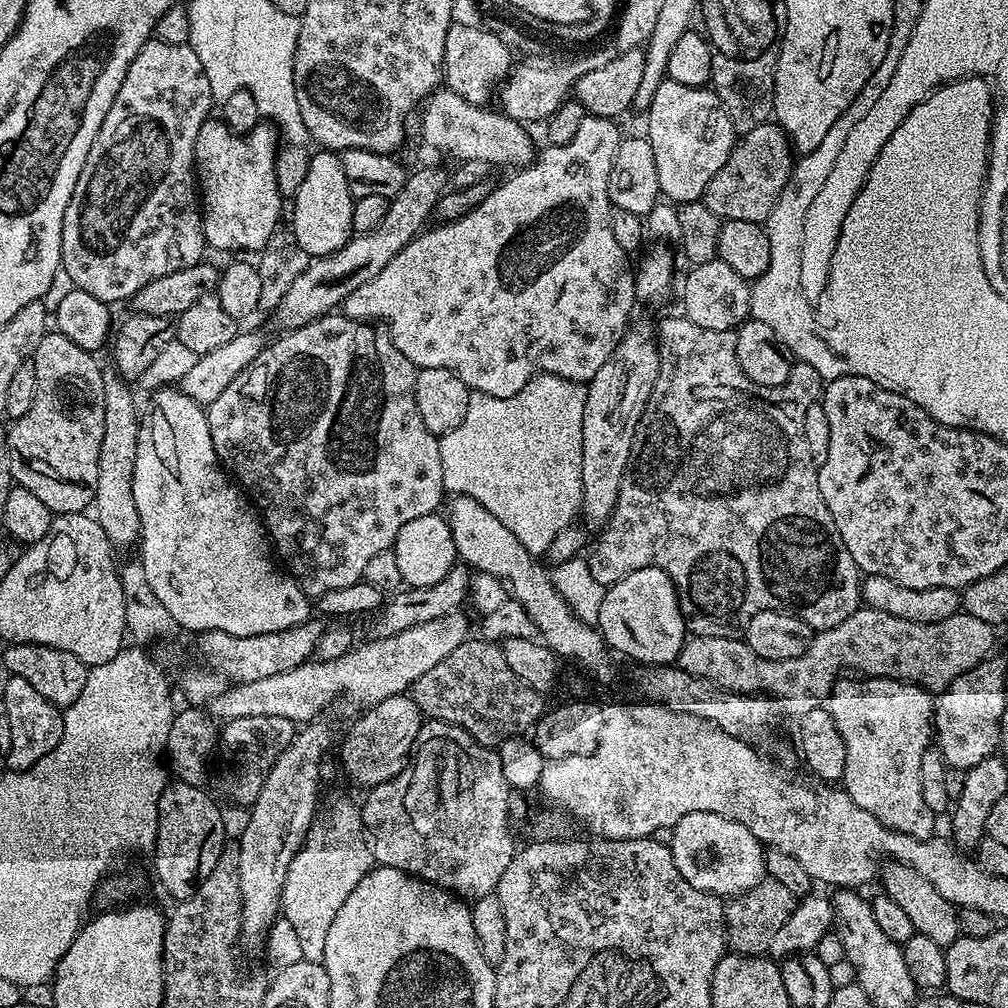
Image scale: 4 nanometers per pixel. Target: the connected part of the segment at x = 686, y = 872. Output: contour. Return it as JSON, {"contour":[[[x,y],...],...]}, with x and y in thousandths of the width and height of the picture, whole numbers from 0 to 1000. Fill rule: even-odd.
{"contour":[[[703,806],[681,808],[681,812],[677,812],[666,822],[665,829],[669,859],[673,859],[677,871],[681,871],[685,879],[692,879],[692,883],[706,885],[715,891],[725,891],[759,872],[759,838],[730,813]]]}

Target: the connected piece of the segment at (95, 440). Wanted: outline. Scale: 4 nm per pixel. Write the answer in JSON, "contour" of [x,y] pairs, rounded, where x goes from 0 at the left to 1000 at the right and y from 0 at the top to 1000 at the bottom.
{"contour":[[[55,327],[45,329],[31,358],[36,372],[34,403],[22,415],[8,421],[10,466],[17,481],[35,490],[53,510],[83,508],[94,497],[97,486],[97,446],[101,446],[101,419],[105,419],[103,369],[96,354],[81,347]]]}

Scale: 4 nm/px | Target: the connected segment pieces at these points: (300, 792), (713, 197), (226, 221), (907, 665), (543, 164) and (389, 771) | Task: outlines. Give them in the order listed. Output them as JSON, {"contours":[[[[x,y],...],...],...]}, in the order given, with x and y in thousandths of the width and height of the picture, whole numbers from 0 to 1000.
{"contours":[[[[307,715],[295,723],[287,740],[269,761],[256,792],[248,800],[244,819],[236,830],[236,867],[240,883],[238,931],[241,939],[263,939],[270,917],[280,905],[278,892],[284,879],[288,855],[292,855],[314,809],[317,758],[329,736],[329,726],[321,716]]],[[[763,121],[748,125],[748,129],[737,132],[727,142],[720,165],[704,177],[696,200],[708,208],[715,219],[731,218],[757,223],[764,208],[768,208],[768,200],[772,200],[772,192],[776,192],[776,185],[780,185],[784,177],[787,162],[788,148],[773,123]]],[[[218,117],[203,119],[194,138],[194,174],[196,190],[200,195],[200,217],[202,219],[202,241],[207,247],[230,252],[257,251],[271,241],[270,233],[278,222],[278,192],[274,180],[274,155],[276,131],[273,126],[259,121],[249,131],[235,133]]],[[[855,601],[850,607],[843,609],[839,617],[831,617],[831,621],[811,626],[804,641],[799,647],[792,649],[792,653],[756,653],[748,649],[748,645],[744,645],[737,633],[730,631],[687,631],[679,636],[673,662],[681,665],[681,669],[704,673],[704,677],[725,687],[735,687],[741,690],[765,690],[781,705],[783,702],[787,708],[793,708],[814,701],[815,696],[820,695],[829,676],[840,667],[855,671],[874,671],[884,675],[902,675],[905,679],[920,683],[926,688],[932,688],[946,677],[946,673],[958,669],[958,665],[981,654],[983,647],[980,646],[988,635],[984,627],[987,627],[985,620],[974,617],[974,613],[966,613],[955,605],[935,617],[916,619],[899,617],[899,613],[887,613],[887,609],[875,609],[871,605]]],[[[580,113],[575,120],[572,131],[560,144],[544,143],[541,151],[531,156],[528,162],[517,166],[504,180],[500,179],[492,184],[492,188],[486,192],[486,196],[482,196],[482,200],[478,200],[470,208],[466,208],[464,212],[453,218],[434,221],[434,226],[426,225],[424,228],[412,234],[409,239],[403,243],[395,252],[391,252],[391,256],[387,256],[387,261],[381,265],[379,272],[375,272],[375,276],[371,276],[367,280],[363,280],[363,284],[355,284],[355,288],[351,288],[351,292],[347,292],[341,297],[339,303],[340,313],[345,313],[348,317],[363,317],[366,319],[376,319],[383,326],[385,334],[391,339],[391,343],[395,343],[395,347],[399,347],[399,351],[403,351],[403,355],[407,355],[407,359],[413,362],[414,366],[418,365],[441,365],[450,371],[454,371],[454,375],[458,375],[458,379],[462,379],[462,383],[468,389],[477,389],[483,393],[490,395],[506,395],[510,391],[514,391],[514,387],[518,387],[518,383],[522,383],[522,379],[533,371],[543,371],[546,373],[557,373],[563,377],[572,379],[582,379],[589,375],[589,371],[593,371],[593,367],[597,367],[597,363],[601,360],[601,355],[605,355],[607,345],[613,343],[613,339],[619,334],[620,329],[625,324],[623,313],[627,310],[627,305],[633,302],[631,297],[631,271],[629,262],[626,262],[624,251],[617,248],[617,244],[613,244],[612,238],[609,237],[609,228],[605,228],[605,216],[609,209],[605,196],[603,195],[603,182],[605,181],[605,161],[609,161],[609,153],[613,149],[617,138],[617,130],[610,118],[601,115],[589,115]]],[[[398,688],[360,703],[355,710],[337,738],[337,754],[341,757],[342,768],[351,777],[358,778],[361,784],[368,784],[379,776],[390,774],[405,759],[405,751],[417,727],[419,707],[408,689]]]]}

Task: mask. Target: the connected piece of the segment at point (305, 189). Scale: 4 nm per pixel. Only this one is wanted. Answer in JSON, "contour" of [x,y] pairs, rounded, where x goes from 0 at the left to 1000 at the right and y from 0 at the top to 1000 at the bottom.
{"contour":[[[317,149],[308,161],[304,177],[295,192],[289,195],[290,202],[290,234],[289,237],[308,256],[331,252],[343,240],[349,237],[349,200],[350,192],[343,181],[343,173],[339,173],[339,165],[334,152],[328,149]]]}

